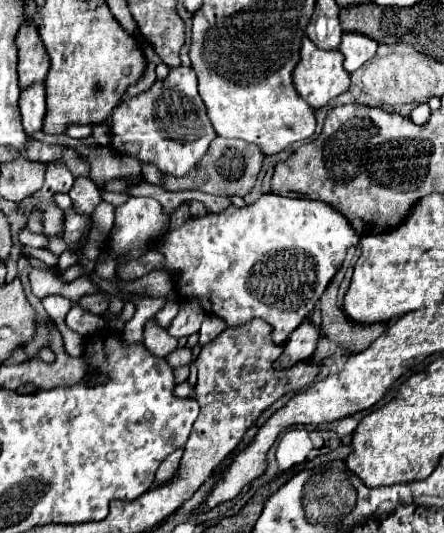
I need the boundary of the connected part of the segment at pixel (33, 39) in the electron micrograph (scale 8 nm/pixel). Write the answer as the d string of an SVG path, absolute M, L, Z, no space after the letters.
M24 23L16 37L18 45L18 81L20 89L36 81L44 81L46 73L50 71L50 57L42 39L38 37L36 23Z

